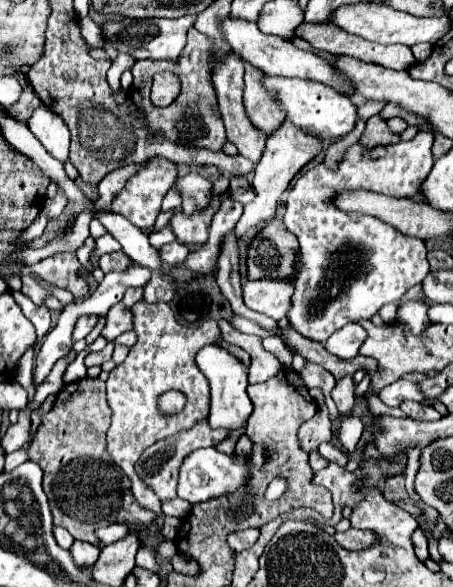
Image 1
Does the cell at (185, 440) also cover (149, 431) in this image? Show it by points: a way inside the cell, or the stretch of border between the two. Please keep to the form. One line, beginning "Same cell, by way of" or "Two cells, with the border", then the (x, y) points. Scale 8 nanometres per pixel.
Two cells, with the border (135, 468), (136, 463), (148, 450), (148, 447), (166, 437), (176, 436), (180, 431), (190, 430), (190, 427), (194, 426), (199, 420), (209, 418)

